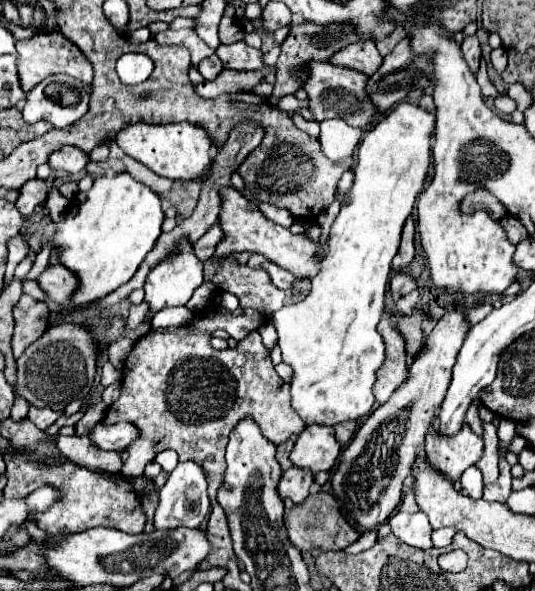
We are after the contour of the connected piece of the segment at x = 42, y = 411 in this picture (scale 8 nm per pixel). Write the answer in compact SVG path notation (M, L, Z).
M35 406L29 408L29 418L35 422L35 426L37 426L39 430L49 428L61 414L63 414L63 412L53 412L53 410L49 410L49 408L35 408Z

